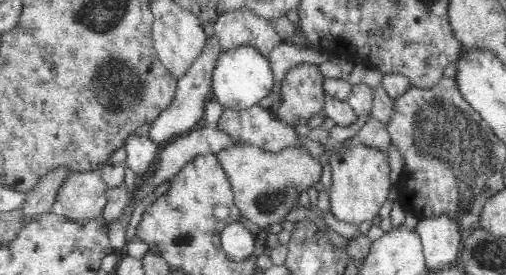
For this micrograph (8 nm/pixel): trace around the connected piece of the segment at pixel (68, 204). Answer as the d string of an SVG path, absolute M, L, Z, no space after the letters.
M70 172L59 188L51 212L71 222L101 220L107 205L104 188L97 172Z

